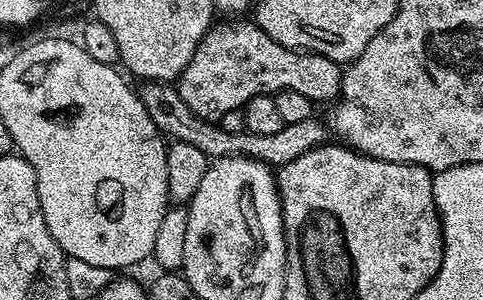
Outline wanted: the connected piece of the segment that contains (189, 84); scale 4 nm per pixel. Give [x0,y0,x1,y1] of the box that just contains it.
[176,19,343,122]

